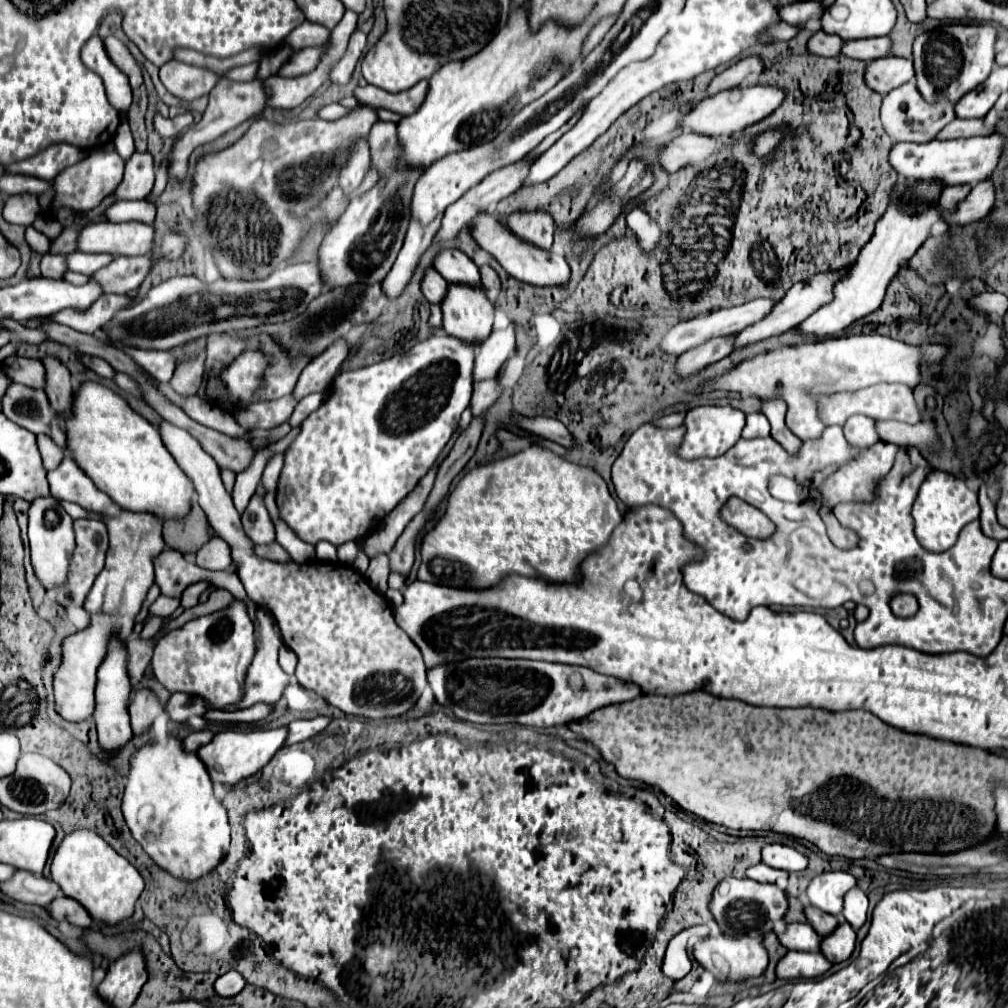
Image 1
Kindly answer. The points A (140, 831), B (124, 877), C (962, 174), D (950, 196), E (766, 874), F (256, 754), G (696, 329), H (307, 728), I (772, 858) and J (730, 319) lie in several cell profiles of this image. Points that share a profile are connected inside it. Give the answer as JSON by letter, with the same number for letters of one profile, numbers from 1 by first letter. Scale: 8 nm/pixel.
{"A":1,"B":2,"C":3,"D":4,"E":5,"F":6,"G":7,"H":8,"I":9,"J":7}

